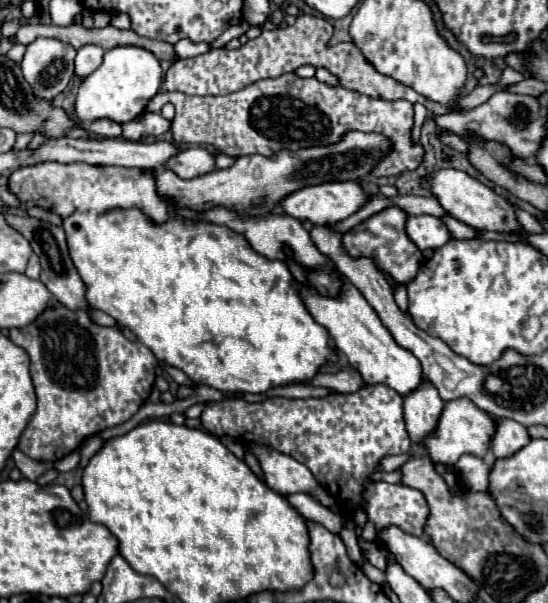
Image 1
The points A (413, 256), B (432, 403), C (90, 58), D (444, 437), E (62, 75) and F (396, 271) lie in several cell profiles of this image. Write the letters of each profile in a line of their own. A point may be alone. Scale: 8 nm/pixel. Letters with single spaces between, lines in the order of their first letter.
A F
B
C
D
E

